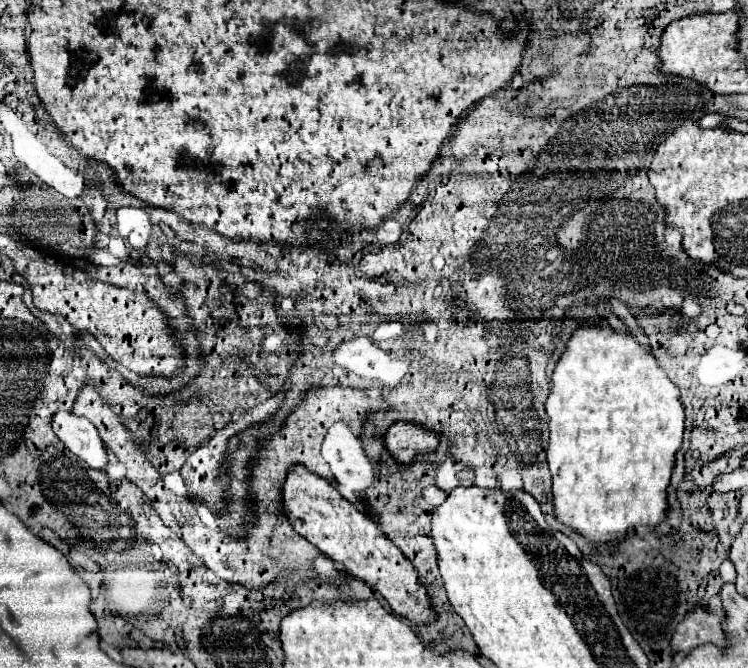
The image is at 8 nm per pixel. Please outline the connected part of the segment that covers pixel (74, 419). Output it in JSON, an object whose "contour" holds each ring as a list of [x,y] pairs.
{"contour":[[[57,412],[53,416],[53,432],[57,438],[93,470],[107,468],[107,450],[99,438],[97,428],[73,412]]]}

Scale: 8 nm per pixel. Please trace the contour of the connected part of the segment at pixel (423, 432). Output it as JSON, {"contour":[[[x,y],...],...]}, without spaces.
{"contour":[[[395,422],[383,438],[385,448],[395,456],[399,464],[409,464],[417,454],[435,450],[439,440],[441,434],[413,422]]]}

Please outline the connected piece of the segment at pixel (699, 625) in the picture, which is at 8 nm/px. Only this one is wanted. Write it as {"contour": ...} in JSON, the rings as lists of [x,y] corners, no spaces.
{"contour":[[[697,606],[693,612],[689,612],[683,622],[677,626],[675,636],[671,640],[671,646],[677,652],[689,652],[699,644],[715,644],[717,648],[725,646],[723,640],[723,616],[711,614],[707,608]]]}

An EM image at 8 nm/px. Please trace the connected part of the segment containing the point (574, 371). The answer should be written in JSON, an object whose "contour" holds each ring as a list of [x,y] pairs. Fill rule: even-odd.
{"contour":[[[589,326],[589,328],[577,328],[571,340],[567,342],[567,348],[557,362],[557,368],[553,372],[553,386],[551,394],[545,402],[545,410],[549,416],[549,448],[547,448],[547,462],[553,476],[553,516],[571,526],[577,534],[581,534],[593,548],[597,546],[613,546],[625,540],[629,530],[635,530],[637,526],[657,526],[667,520],[669,514],[669,502],[667,502],[667,488],[671,482],[671,474],[675,468],[675,456],[683,444],[683,432],[685,432],[685,408],[679,400],[679,388],[667,378],[663,368],[657,364],[655,356],[645,350],[637,338],[633,338],[629,332],[615,332],[607,326]]]}

